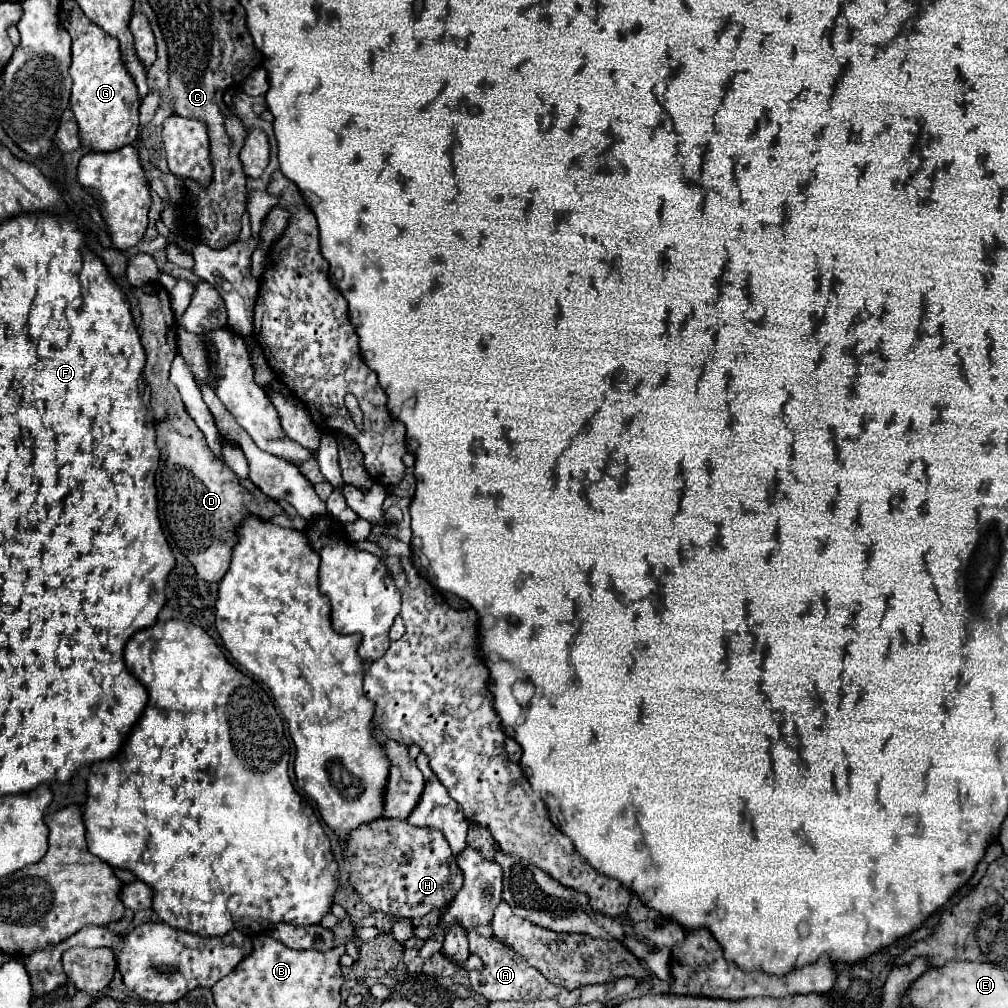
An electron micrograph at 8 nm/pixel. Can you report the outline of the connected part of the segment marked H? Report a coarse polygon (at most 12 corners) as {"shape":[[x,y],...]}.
{"shape":[[378,818],[348,834],[350,886],[422,918],[462,888],[444,836]]}

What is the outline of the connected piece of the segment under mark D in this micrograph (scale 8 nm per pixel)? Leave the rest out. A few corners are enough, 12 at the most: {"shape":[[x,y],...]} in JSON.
{"shape":[[142,288],[144,378],[166,528],[206,582],[250,512],[282,514],[206,444],[168,380],[170,296]]}

